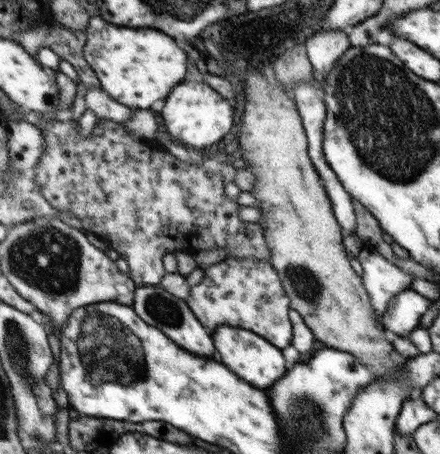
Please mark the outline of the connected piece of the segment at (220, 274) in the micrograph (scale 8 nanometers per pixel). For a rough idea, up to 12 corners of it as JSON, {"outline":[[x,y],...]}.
{"outline":[[226,257],[185,304],[210,333],[238,326],[293,339],[273,265]]}

